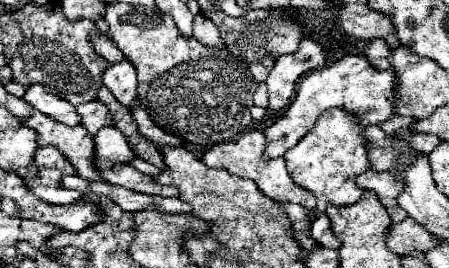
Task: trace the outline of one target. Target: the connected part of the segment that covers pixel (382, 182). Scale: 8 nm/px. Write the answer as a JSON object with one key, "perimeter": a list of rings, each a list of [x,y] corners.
{"perimeter":[[[369,170],[369,172],[361,174],[357,178],[357,184],[365,190],[377,192],[377,196],[379,196],[379,200],[385,208],[397,206],[397,196],[403,190],[403,184],[401,184],[399,176],[389,174],[389,172],[375,172],[375,170]]]}

